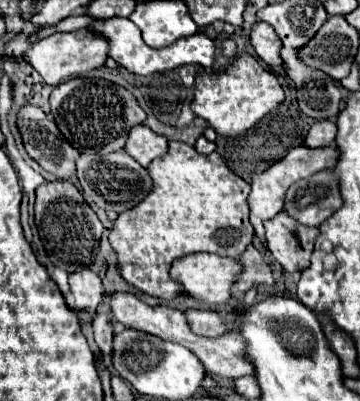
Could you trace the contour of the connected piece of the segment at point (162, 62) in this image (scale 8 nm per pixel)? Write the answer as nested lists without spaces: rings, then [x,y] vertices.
[[[110,18],[106,22],[94,22],[90,26],[90,30],[98,32],[98,34],[106,34],[106,38],[110,38],[110,44],[112,44],[108,56],[114,58],[128,72],[134,72],[134,74],[148,76],[148,74],[154,74],[154,72],[166,72],[166,70],[178,68],[182,64],[198,64],[198,66],[206,66],[206,68],[212,68],[212,64],[214,64],[214,52],[216,52],[214,40],[210,40],[202,32],[198,32],[194,36],[188,36],[188,38],[180,38],[178,42],[174,42],[166,48],[150,48],[142,40],[138,26],[134,26],[134,22],[128,20],[128,18]]]

